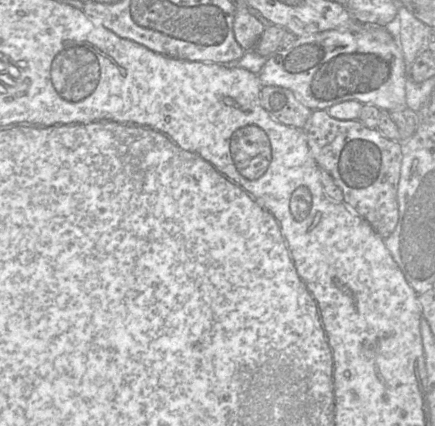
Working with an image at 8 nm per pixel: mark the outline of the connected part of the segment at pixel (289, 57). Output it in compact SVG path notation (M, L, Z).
M351 20L344 27L300 36L289 47L279 49L269 56L258 75L262 86L286 88L312 111L327 110L349 100L387 111L403 111L408 108L405 92L406 65L400 45L397 45L385 26L378 24L363 24Z

